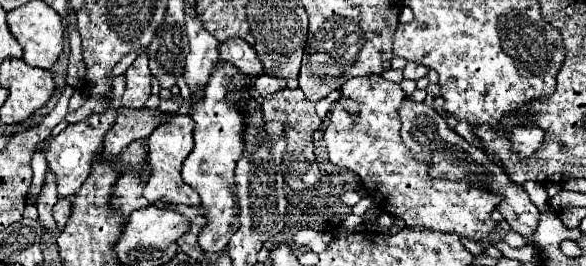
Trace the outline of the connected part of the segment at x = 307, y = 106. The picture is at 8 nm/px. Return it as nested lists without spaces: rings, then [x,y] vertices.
[[[285,87],[285,89],[265,97],[263,115],[267,119],[273,119],[273,117],[279,119],[287,129],[287,149],[283,155],[283,177],[285,177],[287,185],[293,191],[303,191],[307,187],[313,187],[321,179],[319,165],[317,165],[315,155],[313,155],[313,143],[311,143],[313,131],[319,129],[319,125],[321,125],[321,119],[315,113],[315,105],[309,99],[305,99],[301,89],[287,89]]]

